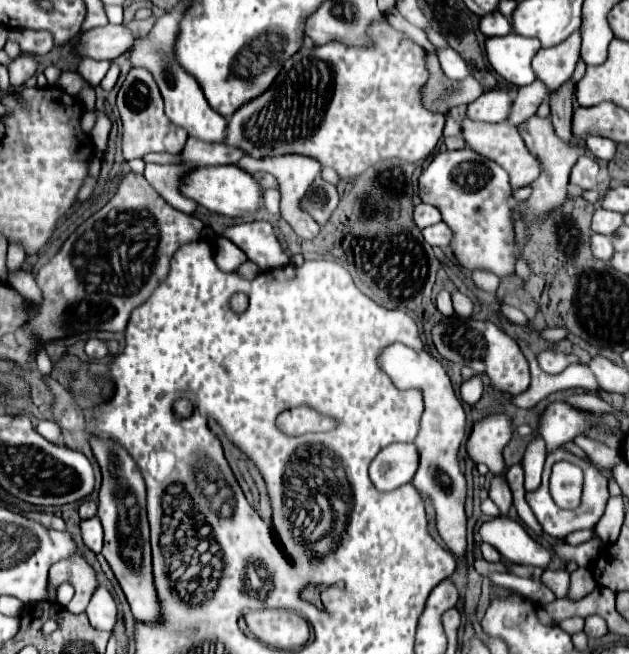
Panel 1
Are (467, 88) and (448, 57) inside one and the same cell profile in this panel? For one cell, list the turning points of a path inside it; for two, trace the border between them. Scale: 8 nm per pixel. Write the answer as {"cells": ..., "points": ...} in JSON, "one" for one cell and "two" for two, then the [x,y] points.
{"cells":"two","points":[[436,54],[438,56],[440,65],[444,70],[444,73],[451,80],[461,81],[463,78],[466,78],[471,74]]}

